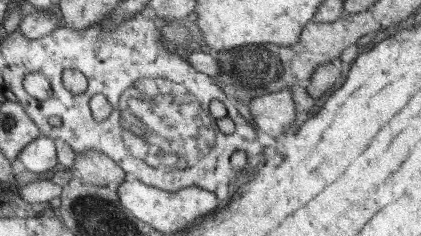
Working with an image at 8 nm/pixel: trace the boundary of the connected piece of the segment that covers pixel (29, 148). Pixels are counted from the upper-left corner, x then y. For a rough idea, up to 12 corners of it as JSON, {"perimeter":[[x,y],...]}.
{"perimeter":[[56,143],[27,144],[18,159],[33,173],[59,168]]}

